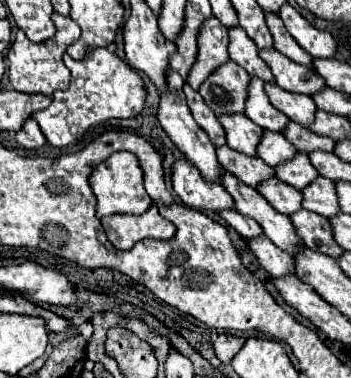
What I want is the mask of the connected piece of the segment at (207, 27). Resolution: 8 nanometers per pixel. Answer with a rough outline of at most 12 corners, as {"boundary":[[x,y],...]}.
{"boundary":[[210,18],[198,34],[188,84],[202,82],[230,60],[228,28]]}

